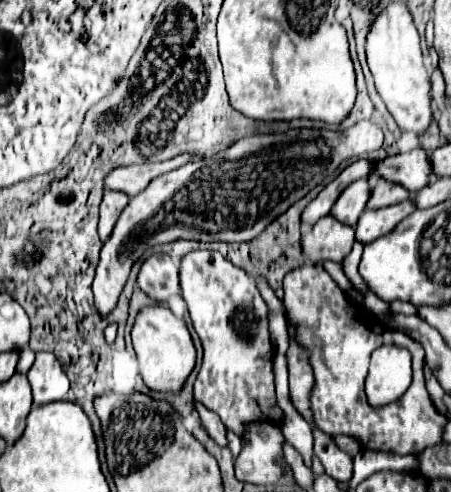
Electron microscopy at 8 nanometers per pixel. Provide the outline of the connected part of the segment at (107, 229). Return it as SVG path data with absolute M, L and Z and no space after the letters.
M362 120L348 130L292 128L284 134L254 134L234 142L216 156L206 156L196 162L190 162L196 154L184 154L158 164L114 168L106 176L106 192L100 204L98 236L102 242L106 242L106 238L110 240L100 252L100 264L92 284L96 310L106 318L116 308L132 264L142 258L148 246L158 246L178 238L202 242L252 240L276 216L316 188L326 174L332 174L344 160L378 150L382 140L382 130L376 124Z

